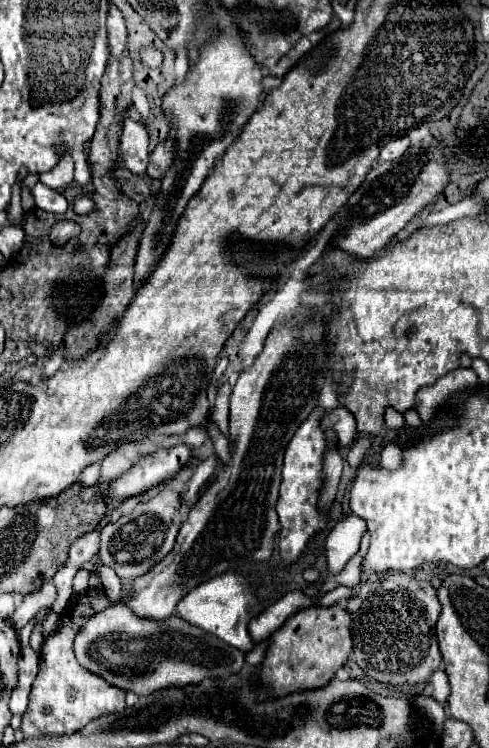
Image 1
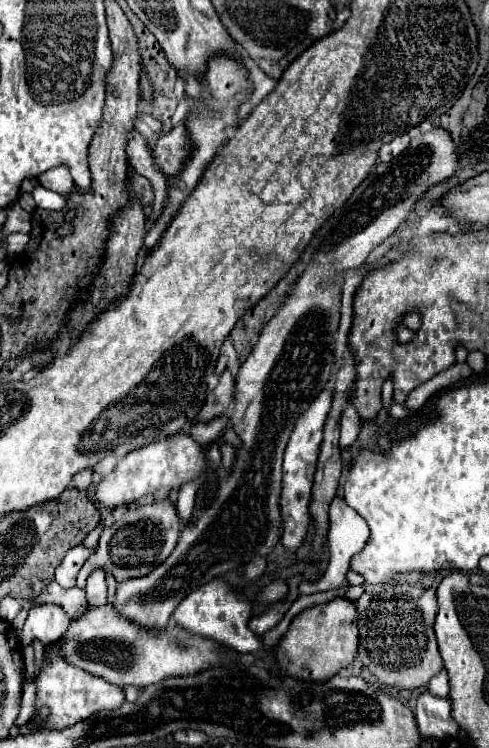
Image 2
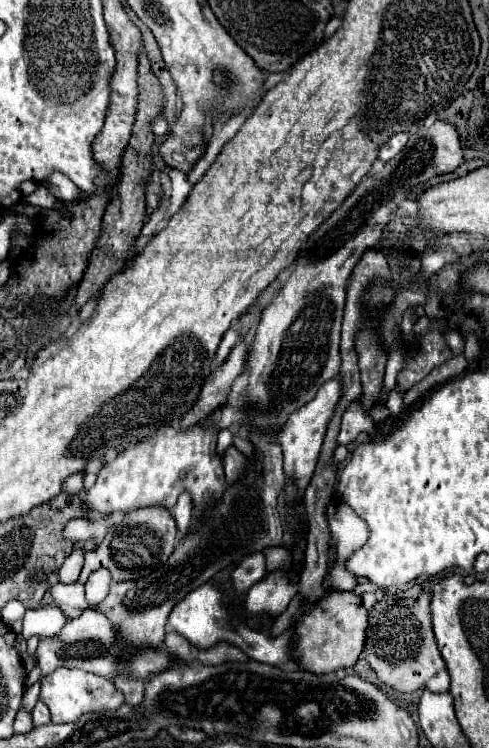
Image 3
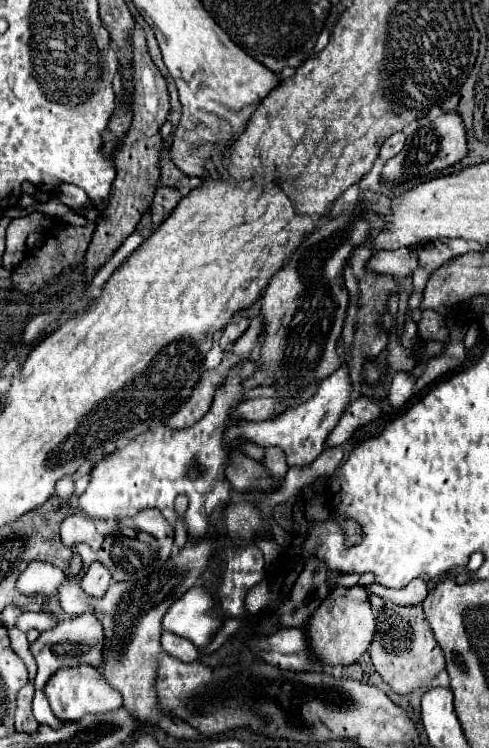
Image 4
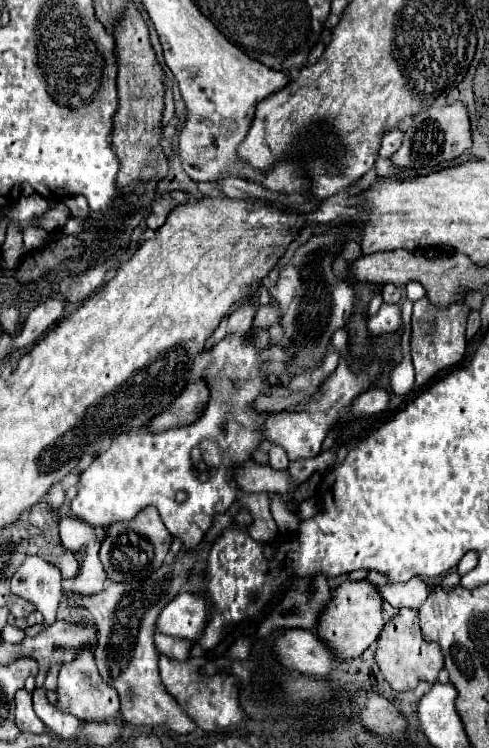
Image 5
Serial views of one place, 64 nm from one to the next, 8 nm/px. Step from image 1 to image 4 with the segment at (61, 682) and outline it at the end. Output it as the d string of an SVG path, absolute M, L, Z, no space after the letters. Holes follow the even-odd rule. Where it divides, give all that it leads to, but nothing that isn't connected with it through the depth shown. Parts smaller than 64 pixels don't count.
M80 664L80 666L74 666L74 668L60 668L46 682L44 692L48 696L52 712L60 720L74 720L76 722L84 714L112 712L112 710L122 706L122 696L104 680L104 676L98 672L98 668L92 668L90 664Z

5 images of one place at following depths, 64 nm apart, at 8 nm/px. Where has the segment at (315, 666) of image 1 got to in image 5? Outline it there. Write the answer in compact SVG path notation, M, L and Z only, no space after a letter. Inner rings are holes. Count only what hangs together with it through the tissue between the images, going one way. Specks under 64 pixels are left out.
M346 580L336 588L334 598L326 606L326 612L322 612L318 634L326 644L334 646L338 658L356 658L380 636L384 624L382 596L378 594L376 586L368 580Z

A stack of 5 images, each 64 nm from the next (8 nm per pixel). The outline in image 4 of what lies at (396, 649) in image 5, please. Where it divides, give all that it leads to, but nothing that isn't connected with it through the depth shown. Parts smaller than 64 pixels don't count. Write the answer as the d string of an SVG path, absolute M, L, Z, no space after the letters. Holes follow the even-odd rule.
M386 604L384 612L388 612L386 620L384 620L384 614L380 614L378 632L368 652L374 668L384 678L384 682L390 684L390 688L396 694L410 694L416 688L430 684L432 678L444 670L444 652L434 640L422 616L422 604L418 606Z

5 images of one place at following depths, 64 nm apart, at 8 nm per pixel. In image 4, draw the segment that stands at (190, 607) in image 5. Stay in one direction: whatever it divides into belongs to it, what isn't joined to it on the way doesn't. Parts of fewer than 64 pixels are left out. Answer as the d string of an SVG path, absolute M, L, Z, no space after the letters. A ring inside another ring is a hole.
M190 588L162 618L164 630L188 638L196 646L206 646L220 626L222 622L214 614L212 596L204 588Z

